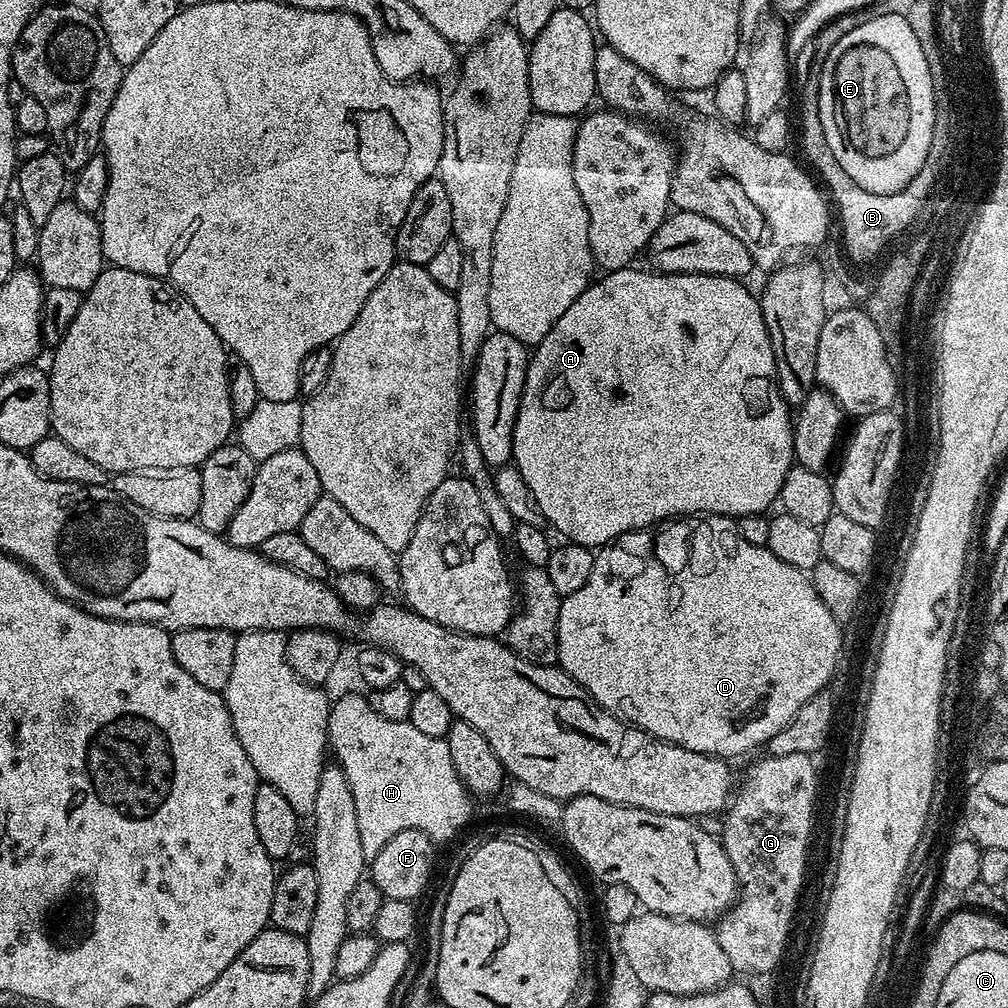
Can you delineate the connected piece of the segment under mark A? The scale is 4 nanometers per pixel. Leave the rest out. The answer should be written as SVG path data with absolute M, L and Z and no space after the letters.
M629 266L601 275L601 280L599 277L589 284L574 306L554 322L550 334L531 353L514 422L511 463L522 474L530 494L534 494L537 513L543 519L545 516L565 541L593 550L611 544L622 534L648 530L673 518L701 514L739 518L767 513L767 508L777 503L782 482L794 466L794 416L776 387L774 350L757 293L734 276L647 271L639 272L636 266Z

